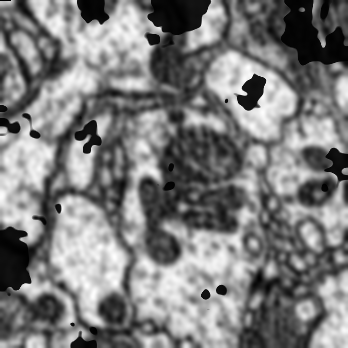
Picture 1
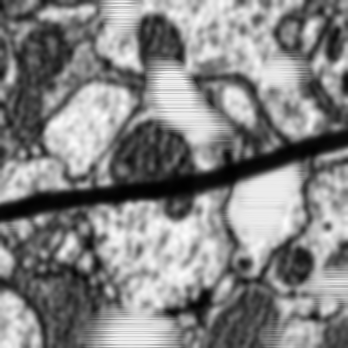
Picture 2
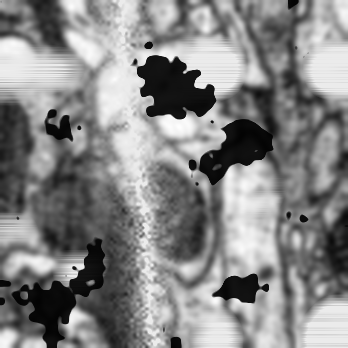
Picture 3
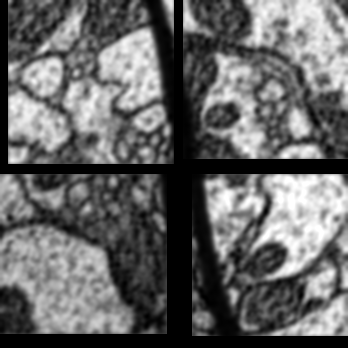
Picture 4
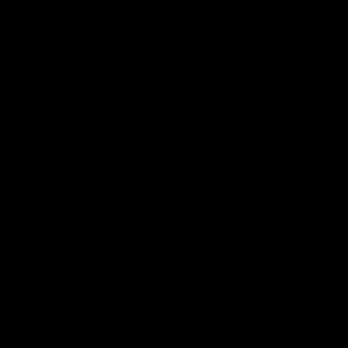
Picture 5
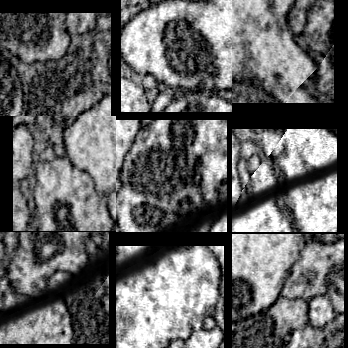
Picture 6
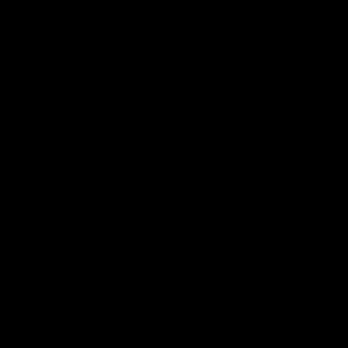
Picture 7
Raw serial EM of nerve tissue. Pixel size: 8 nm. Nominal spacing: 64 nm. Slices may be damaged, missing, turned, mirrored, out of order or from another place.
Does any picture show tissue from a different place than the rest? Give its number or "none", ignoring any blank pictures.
3

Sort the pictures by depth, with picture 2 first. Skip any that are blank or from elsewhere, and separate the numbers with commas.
2, 1, 6, 4

